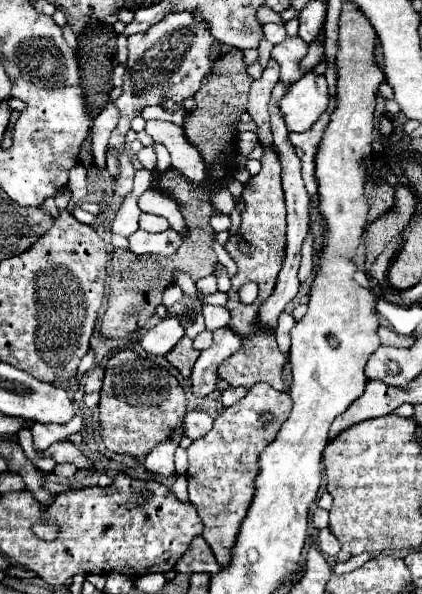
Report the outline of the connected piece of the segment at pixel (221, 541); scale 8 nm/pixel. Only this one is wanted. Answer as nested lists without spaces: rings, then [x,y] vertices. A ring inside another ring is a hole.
[[[254,384],[242,400],[224,408],[206,436],[192,440],[188,446],[190,466],[186,478],[190,502],[198,508],[198,516],[204,522],[202,536],[210,544],[220,566],[228,564],[228,550],[236,540],[240,520],[248,510],[248,500],[252,500],[256,460],[264,446],[276,438],[276,432],[288,418],[290,408],[292,402],[286,392],[278,392],[268,384]]]

